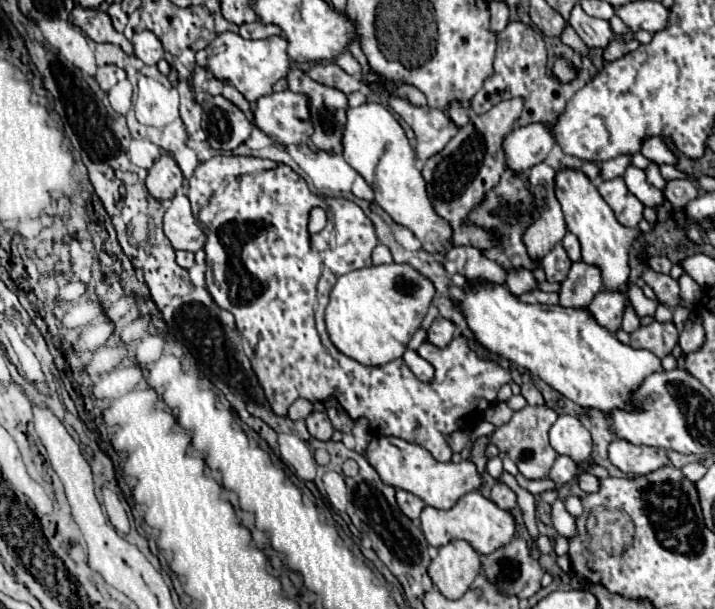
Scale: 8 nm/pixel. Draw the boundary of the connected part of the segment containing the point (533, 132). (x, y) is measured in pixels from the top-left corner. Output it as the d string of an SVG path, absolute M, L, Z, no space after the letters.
M532 123L526 127L518 127L502 141L504 161L514 173L526 175L530 167L544 161L552 145L554 139L550 135L548 123Z

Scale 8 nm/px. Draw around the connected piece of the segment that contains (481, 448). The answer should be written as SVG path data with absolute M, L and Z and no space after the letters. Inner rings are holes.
M480 437L480 439L472 445L472 461L476 463L476 467L478 467L480 473L484 473L484 469L486 469L486 461L488 461L486 455L484 455L486 445L488 445L488 437Z

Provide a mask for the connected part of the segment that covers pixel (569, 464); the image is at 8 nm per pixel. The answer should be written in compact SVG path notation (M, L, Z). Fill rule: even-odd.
M564 455L558 457L548 473L548 477L556 483L556 487L564 487L566 483L570 483L578 473L578 465L572 459L566 459Z

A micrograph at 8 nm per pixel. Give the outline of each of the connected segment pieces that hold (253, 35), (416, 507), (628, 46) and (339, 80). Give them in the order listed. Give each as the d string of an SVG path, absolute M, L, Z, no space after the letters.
M254 21L254 23L244 23L240 27L240 35L244 39L268 39L274 35L282 35L282 29L278 25L262 25Z
M402 489L396 491L396 501L398 501L402 513L406 517L410 517L410 519L418 519L420 513L422 513L422 509L426 507L426 503L422 499L418 499L416 495L410 495L408 491L402 491Z
M616 37L614 43L610 43L610 47L604 49L604 59L606 59L606 61L616 61L616 59L620 59L622 55L626 55L626 53L630 53L630 51L634 51L634 49L638 49L638 47L640 47L640 41L636 41L636 39L624 41L622 37Z
M334 61L330 63L316 63L310 67L308 75L322 83L322 85L328 85L328 87L334 87L334 89L340 89L342 93L352 93L352 91L358 91L360 89L360 79L358 77L352 77L348 75L342 67L338 67Z

